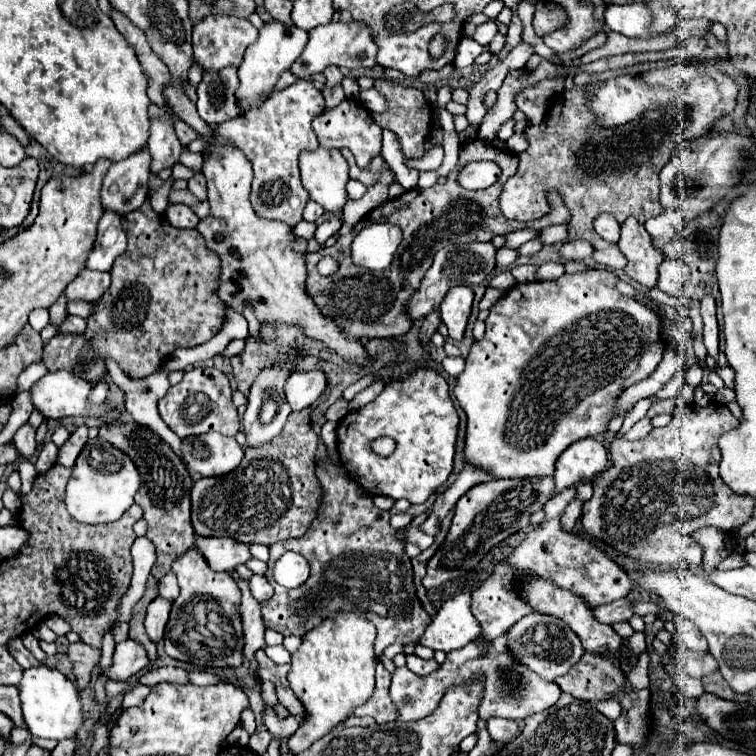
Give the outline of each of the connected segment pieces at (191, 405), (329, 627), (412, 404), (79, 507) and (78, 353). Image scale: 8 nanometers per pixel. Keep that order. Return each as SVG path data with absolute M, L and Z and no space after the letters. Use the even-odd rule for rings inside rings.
M191 368L185 372L183 380L169 388L169 392L157 402L163 422L179 436L193 436L205 432L219 432L225 436L235 436L241 428L237 410L231 402L231 386L227 376L217 368Z
M333 614L321 626L303 636L301 648L291 656L289 684L305 708L305 718L287 746L293 754L307 750L313 742L343 724L357 706L363 706L375 686L377 658L373 654L375 626L355 614Z
M419 366L403 378L389 382L373 402L339 420L337 452L351 478L369 494L423 504L445 484L453 470L457 426L459 416L449 396L447 380L437 370ZM381 436L397 442L393 454L379 456L373 452L371 442Z
M99 438L89 440L75 466L73 474L67 482L67 496L65 506L67 512L83 524L103 524L119 520L121 514L133 504L133 496L139 490L139 472L127 454L119 452L113 444L107 444Z
M145 202L139 210L129 212L129 214L123 216L123 230L125 230L125 234L127 234L127 250L115 260L115 264L113 264L113 268L111 268L111 278L113 278L113 282L111 282L109 290L107 290L97 302L93 302L93 314L87 318L87 330L85 330L83 334L57 334L57 336L43 348L43 360L45 360L45 366L49 368L49 372L67 370L67 372L71 372L71 374L75 374L75 376L79 376L79 378L87 378L87 382L91 382L91 384L97 384L99 380L103 380L103 378L107 376L107 364L105 364L105 360L107 360L107 358L113 358L113 360L121 366L121 370L123 370L131 380L141 380L141 378L147 378L149 374L153 374L155 370L159 370L161 362L167 360L177 348L189 348L189 346L203 344L203 342L207 342L209 338L213 338L213 336L217 334L217 330L221 328L221 322L223 322L223 318L225 318L225 306L223 306L221 298L217 296L219 274L221 274L221 260L219 260L219 256L217 256L213 250L209 250L209 248L205 246L205 238L203 238L195 228L193 228L193 230L181 230L181 228L171 226L163 216L159 216L159 214L153 212L153 208L151 208L149 202Z

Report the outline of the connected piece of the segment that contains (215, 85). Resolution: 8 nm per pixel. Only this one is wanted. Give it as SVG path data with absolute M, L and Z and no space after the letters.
M227 68L223 74L203 74L203 80L197 88L199 116L213 126L239 116L239 108L235 106L233 98L237 86L239 80L235 68Z

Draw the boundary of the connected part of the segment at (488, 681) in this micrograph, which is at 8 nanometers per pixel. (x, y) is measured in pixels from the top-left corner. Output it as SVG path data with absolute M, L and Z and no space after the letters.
M507 634L491 642L485 642L483 638L475 638L473 642L469 642L459 650L451 650L447 654L447 660L441 664L441 668L429 676L417 676L409 668L397 668L391 680L389 696L397 708L397 720L415 722L431 714L435 706L439 706L443 694L449 688L471 686L477 680L483 680L483 696L479 704L479 718L483 720L501 716L521 722L535 712L547 710L561 696L561 688L555 682L547 682L539 678L539 674L535 674L531 668L527 668L523 662L519 662L513 656L513 652L507 646Z

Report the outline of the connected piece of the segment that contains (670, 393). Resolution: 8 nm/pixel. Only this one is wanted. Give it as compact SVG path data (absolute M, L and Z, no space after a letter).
M679 371L675 373L675 376L663 386L659 392L653 394L651 398L653 398L653 402L657 402L657 400L665 400L668 398L676 397L679 392L682 390L683 386L686 384L685 381L685 371Z

